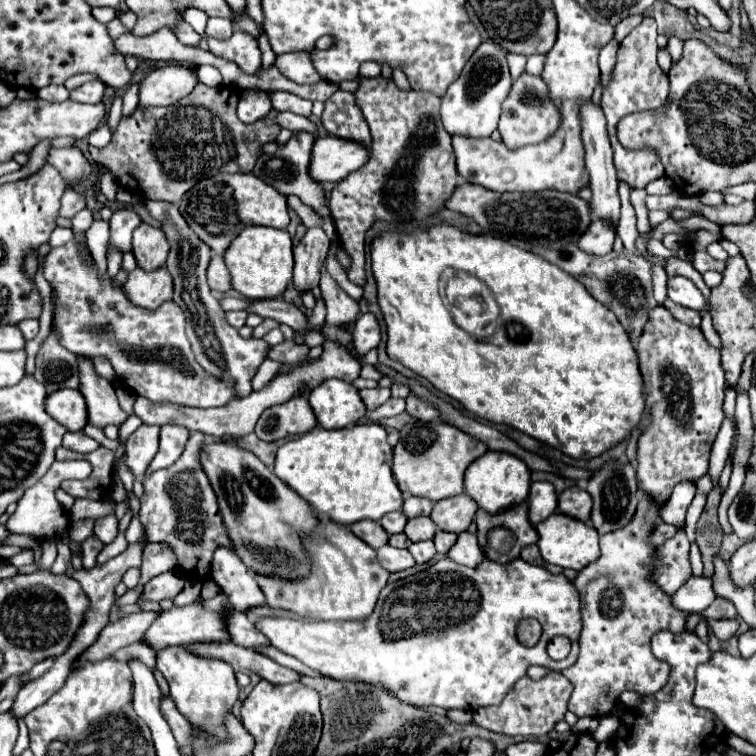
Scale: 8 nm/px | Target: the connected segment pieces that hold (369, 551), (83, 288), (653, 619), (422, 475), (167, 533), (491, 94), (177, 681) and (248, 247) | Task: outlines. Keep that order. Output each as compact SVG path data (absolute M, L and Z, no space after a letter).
M322 518L318 528L304 538L304 546L312 554L312 572L304 580L286 582L278 578L256 576L266 602L272 608L284 608L310 620L364 620L372 614L380 590L386 586L390 572L380 568L376 550L364 544L350 530Z
M74 240L50 250L50 254L46 256L46 262L44 262L44 276L58 294L54 322L60 332L60 344L78 356L88 356L88 358L106 356L112 362L116 376L136 396L144 396L152 402L172 402L172 404L196 406L196 408L224 406L226 402L230 402L234 398L234 390L232 390L230 382L222 382L222 380L208 376L202 370L202 366L194 360L190 342L184 332L186 318L184 318L184 312L180 312L180 306L176 302L168 300L154 312L130 304L128 298L124 296L122 288L112 288L110 278L106 278L104 282L98 280L92 258L80 256Z
M644 494L642 500L638 502L632 520L624 528L608 532L600 538L602 556L594 564L588 564L588 568L580 570L574 580L574 586L580 592L584 628L580 634L580 656L576 664L562 670L562 674L574 684L568 710L574 712L576 716L592 716L592 718L606 716L618 704L622 692L632 690L650 696L652 692L664 688L664 684L668 682L668 664L652 656L650 638L660 630L684 632L690 614L672 608L672 596L664 596L664 592L660 592L656 584L648 584L648 568L652 568L652 552L656 552L656 548L648 544L648 532L656 528L658 520L660 520L660 508L656 508L656 500Z
M412 422L400 430L392 472L404 494L424 496L438 502L464 492L464 470L486 450L484 442L444 422Z
M196 432L188 438L182 456L168 468L150 474L144 480L146 494L140 498L140 522L150 542L168 542L180 560L178 572L186 578L206 580L210 578L210 562L216 546L230 546L230 538L222 524L216 494L208 484L204 468L200 468L200 448L206 436Z
M484 40L476 52L466 62L458 80L454 80L442 98L442 122L450 134L464 134L464 136L490 136L500 118L500 104L510 92L512 80L506 64L506 54L500 44Z
M168 646L158 652L156 668L170 684L170 696L178 710L200 730L206 730L218 738L224 736L224 714L238 700L238 684L234 670L224 660L202 658L184 646Z
M248 226L224 252L224 262L232 278L232 288L250 300L276 298L292 280L292 240L286 230Z

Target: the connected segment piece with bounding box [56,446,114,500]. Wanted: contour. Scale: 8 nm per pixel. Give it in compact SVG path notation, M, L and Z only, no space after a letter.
M66 448L56 450L56 460L88 460L92 464L92 474L88 480L64 480L62 488L76 498L90 496L90 500L102 500L104 494L112 492L112 472L114 472L114 452L108 448L96 448L94 452L82 456Z

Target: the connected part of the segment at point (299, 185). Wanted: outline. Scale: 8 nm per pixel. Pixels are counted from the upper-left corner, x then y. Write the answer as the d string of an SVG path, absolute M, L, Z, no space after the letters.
M296 132L282 150L274 152L274 154L262 154L256 162L256 176L260 180L264 180L266 184L270 184L272 188L276 188L280 194L288 196L288 194L296 194L306 206L310 206L320 218L326 218L330 216L330 210L328 210L328 204L326 204L326 192L324 188L320 186L320 182L314 182L308 168L310 168L310 150L312 150L312 144L314 144L314 138L312 134L306 134L306 132Z

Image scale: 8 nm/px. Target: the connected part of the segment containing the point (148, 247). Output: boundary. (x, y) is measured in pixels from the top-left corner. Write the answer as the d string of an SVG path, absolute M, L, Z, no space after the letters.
M140 224L132 238L132 254L138 262L138 268L152 272L152 268L162 268L166 264L170 244L160 228Z

